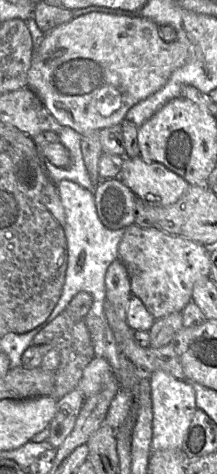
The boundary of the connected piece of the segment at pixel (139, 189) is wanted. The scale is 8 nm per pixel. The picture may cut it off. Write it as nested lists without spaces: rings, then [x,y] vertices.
[[[124,156],[119,179],[137,197],[161,206],[177,202],[190,186],[184,178],[163,164],[146,162],[141,156]]]

